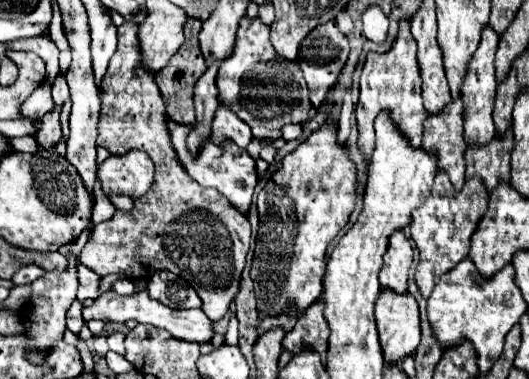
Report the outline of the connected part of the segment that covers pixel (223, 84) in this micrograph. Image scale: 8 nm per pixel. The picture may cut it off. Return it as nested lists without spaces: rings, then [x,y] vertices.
[[[243,17],[241,19],[241,25],[239,25],[239,31],[237,31],[237,43],[235,43],[235,49],[233,49],[233,55],[229,57],[229,59],[225,59],[225,61],[221,61],[221,65],[219,65],[219,73],[217,73],[217,89],[219,89],[219,103],[225,103],[241,121],[245,121],[249,127],[251,127],[251,131],[253,131],[253,137],[255,139],[271,139],[271,141],[275,141],[275,139],[281,139],[281,127],[283,125],[287,125],[287,123],[305,123],[305,121],[309,121],[311,117],[309,117],[309,111],[311,111],[311,103],[309,103],[309,91],[307,91],[307,83],[305,83],[305,79],[301,77],[301,71],[297,69],[297,65],[295,65],[295,69],[293,69],[293,63],[289,63],[287,61],[287,71],[283,71],[283,65],[285,61],[275,53],[275,49],[273,49],[273,45],[271,45],[271,41],[269,41],[269,27],[267,25],[263,25],[261,23],[261,19],[249,19],[249,17]]]

